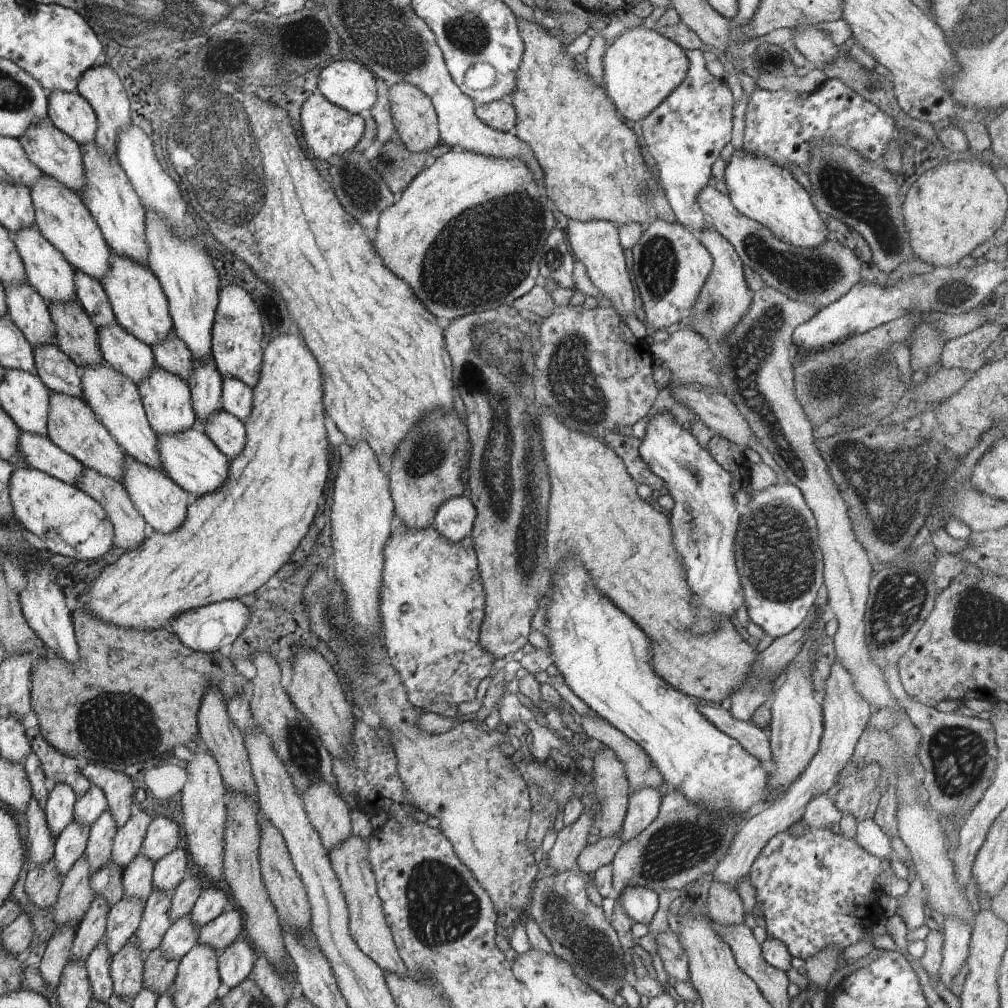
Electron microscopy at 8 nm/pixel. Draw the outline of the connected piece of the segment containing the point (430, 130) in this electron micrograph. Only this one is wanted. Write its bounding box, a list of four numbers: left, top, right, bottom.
[389,81,440,153]

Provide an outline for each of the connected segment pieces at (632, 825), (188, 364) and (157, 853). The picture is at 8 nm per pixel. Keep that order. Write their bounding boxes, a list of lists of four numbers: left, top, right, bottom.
[[622,787,661,844],[152,330,192,379],[142,817,180,862]]

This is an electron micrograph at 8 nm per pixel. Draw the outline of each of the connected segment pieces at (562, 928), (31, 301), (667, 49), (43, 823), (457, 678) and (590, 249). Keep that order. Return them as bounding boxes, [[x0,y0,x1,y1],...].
[[530,870,628,1001],[5,280,56,348],[603,28,689,121],[24,794,57,868],[379,522,495,708],[563,219,634,322]]

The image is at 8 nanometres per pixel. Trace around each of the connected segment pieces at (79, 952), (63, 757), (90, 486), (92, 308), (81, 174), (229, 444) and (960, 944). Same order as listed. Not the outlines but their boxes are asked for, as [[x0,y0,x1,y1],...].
[[70,895,110,960],[26,726,92,798],[75,467,150,551],[76,270,116,327],[18,116,85,195],[196,409,247,460],[939,916,972,990]]

